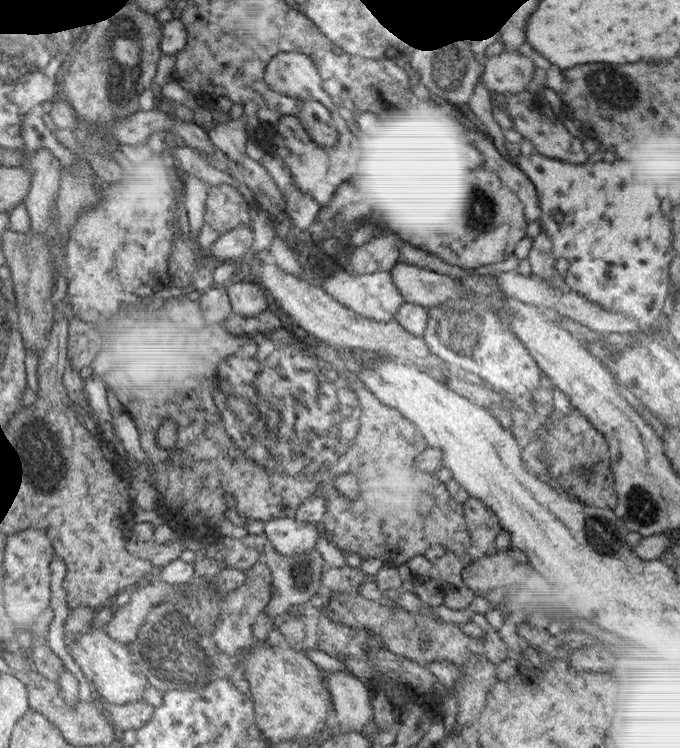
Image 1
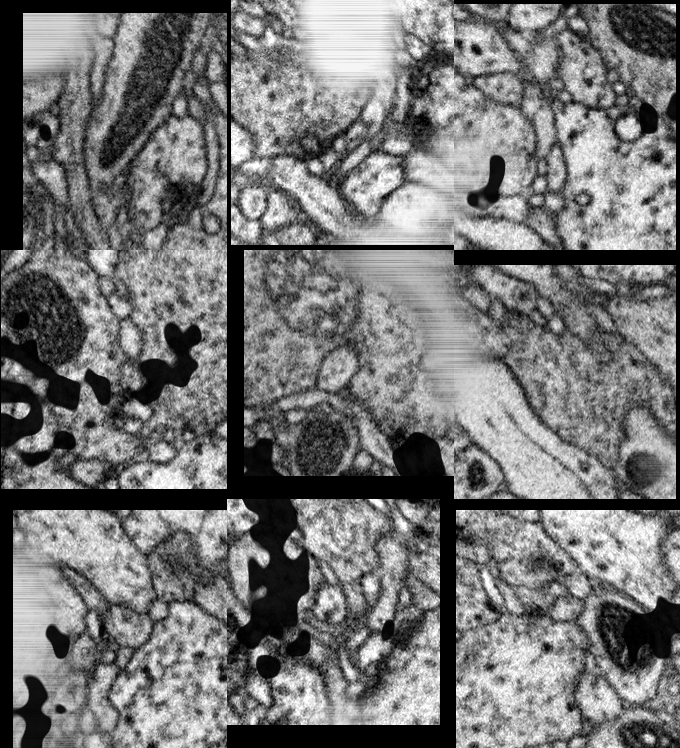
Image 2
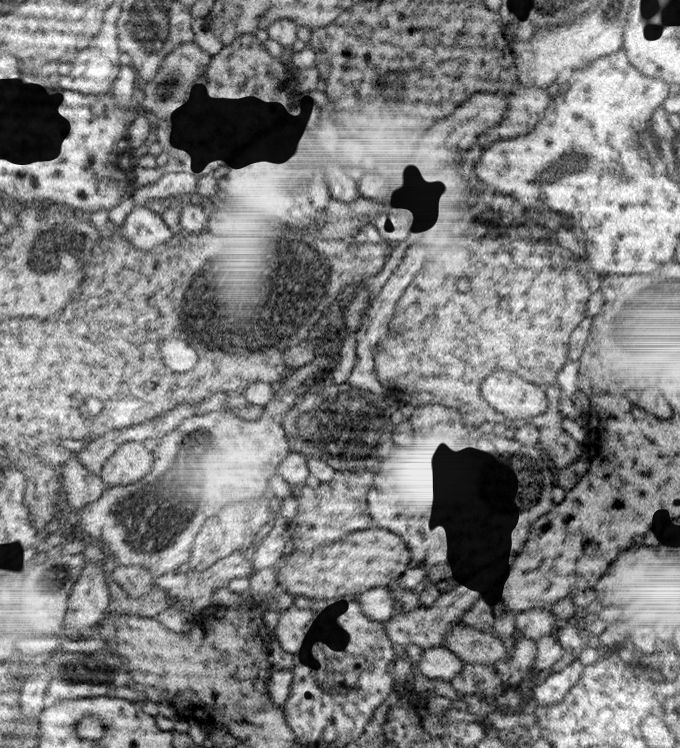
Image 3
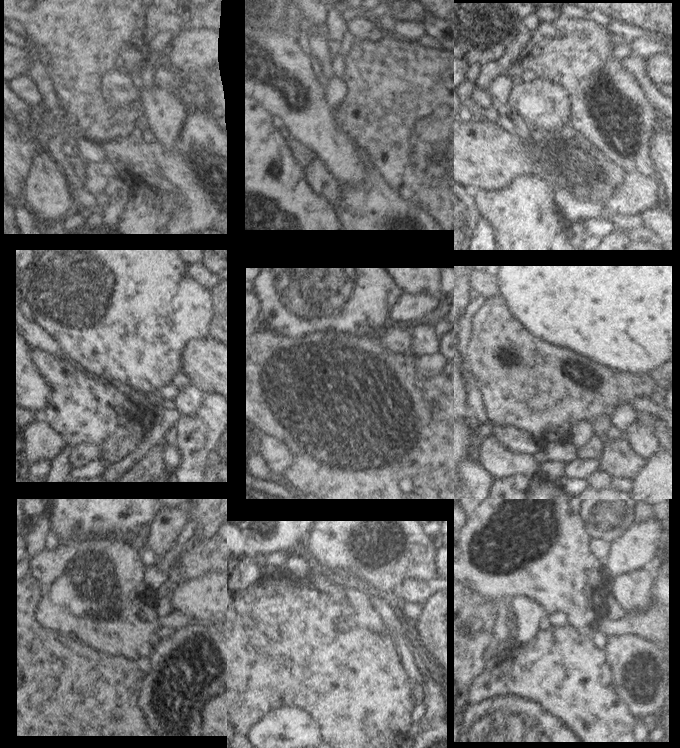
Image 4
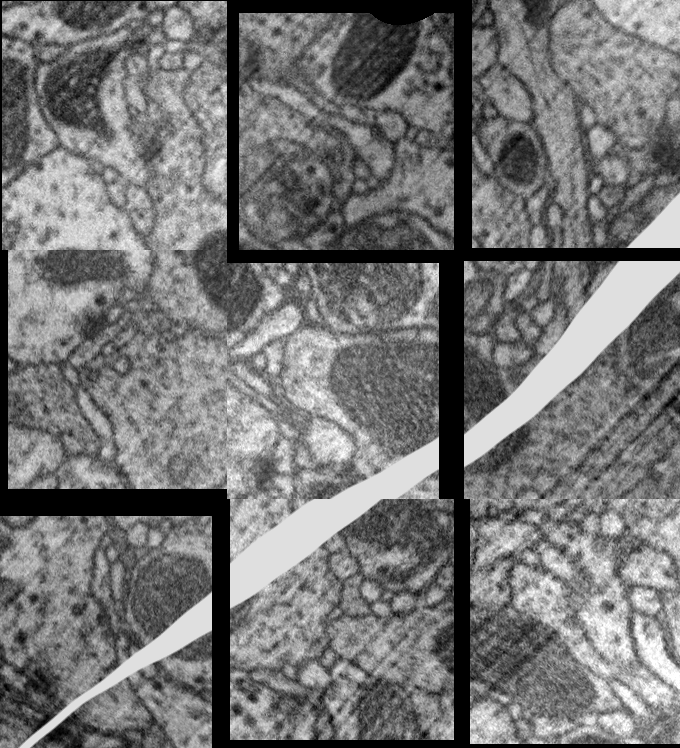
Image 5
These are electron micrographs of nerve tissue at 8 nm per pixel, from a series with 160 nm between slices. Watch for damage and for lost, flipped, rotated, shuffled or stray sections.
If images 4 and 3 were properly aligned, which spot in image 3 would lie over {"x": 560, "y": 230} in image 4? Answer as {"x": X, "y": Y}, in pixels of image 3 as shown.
{"x": 212, "y": 631}

